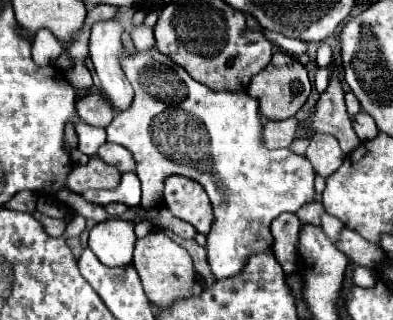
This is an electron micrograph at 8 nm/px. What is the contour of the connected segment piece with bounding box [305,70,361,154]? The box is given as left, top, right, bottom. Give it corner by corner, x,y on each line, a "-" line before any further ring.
331,70
331,74
333,74
331,84
325,90
325,94
321,94
321,98
313,106
311,114
307,116
305,128
309,132
309,138
313,134
333,134
339,140
341,150
345,154
349,154
361,144
361,140
357,138
353,124
347,116
345,98
343,98
345,94
341,90
337,70

